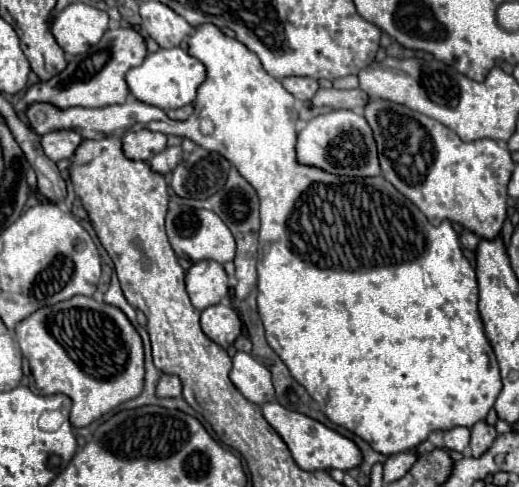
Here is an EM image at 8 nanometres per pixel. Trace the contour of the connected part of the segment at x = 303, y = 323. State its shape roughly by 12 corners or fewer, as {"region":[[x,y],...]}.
{"region":[[212,23],[188,121],[260,197],[266,341],[374,451],[502,389],[450,221],[296,163],[294,97]]}

